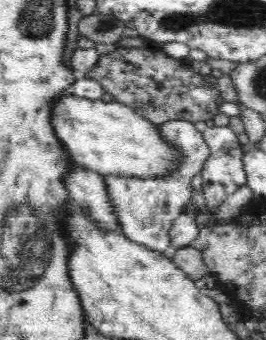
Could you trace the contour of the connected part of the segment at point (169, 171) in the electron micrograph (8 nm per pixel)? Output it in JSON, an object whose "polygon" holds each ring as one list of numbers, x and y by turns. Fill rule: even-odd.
{"polygon":[[66,95,59,101,59,105,55,107,54,111,54,124,55,130,58,131,59,138,62,139,64,147,67,147,67,150,71,152,71,156,73,156,73,160,75,160,76,165,85,171,89,171,89,174,95,174,97,176,101,176,107,179,143,179,143,180,161,180,166,181,171,177,177,176,181,167,183,167,183,163,187,161,187,152,183,150,179,144,171,142,171,140,167,139,166,135,163,134,161,128,156,126,146,115,143,115,143,112,137,111,135,106,127,105,119,100,114,101,103,101,103,100,95,100,91,101,90,99,69,96]]}

